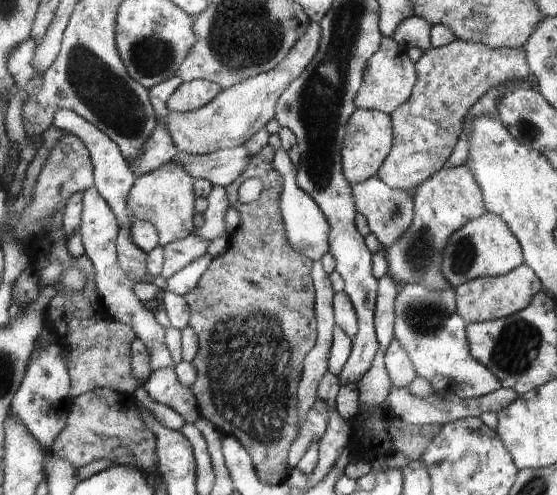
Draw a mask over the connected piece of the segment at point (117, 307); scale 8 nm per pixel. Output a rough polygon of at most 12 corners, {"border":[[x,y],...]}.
{"border":[[96,187],[79,231],[109,316],[135,328],[152,372],[174,369],[167,330],[121,267],[121,226]]}

